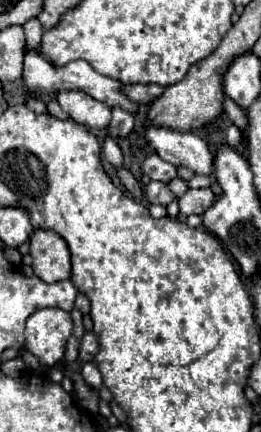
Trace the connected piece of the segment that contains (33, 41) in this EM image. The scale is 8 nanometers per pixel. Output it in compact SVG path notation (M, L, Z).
M32 18L24 24L24 32L26 32L26 46L28 50L40 52L40 40L42 40L42 26L38 22L38 18Z

